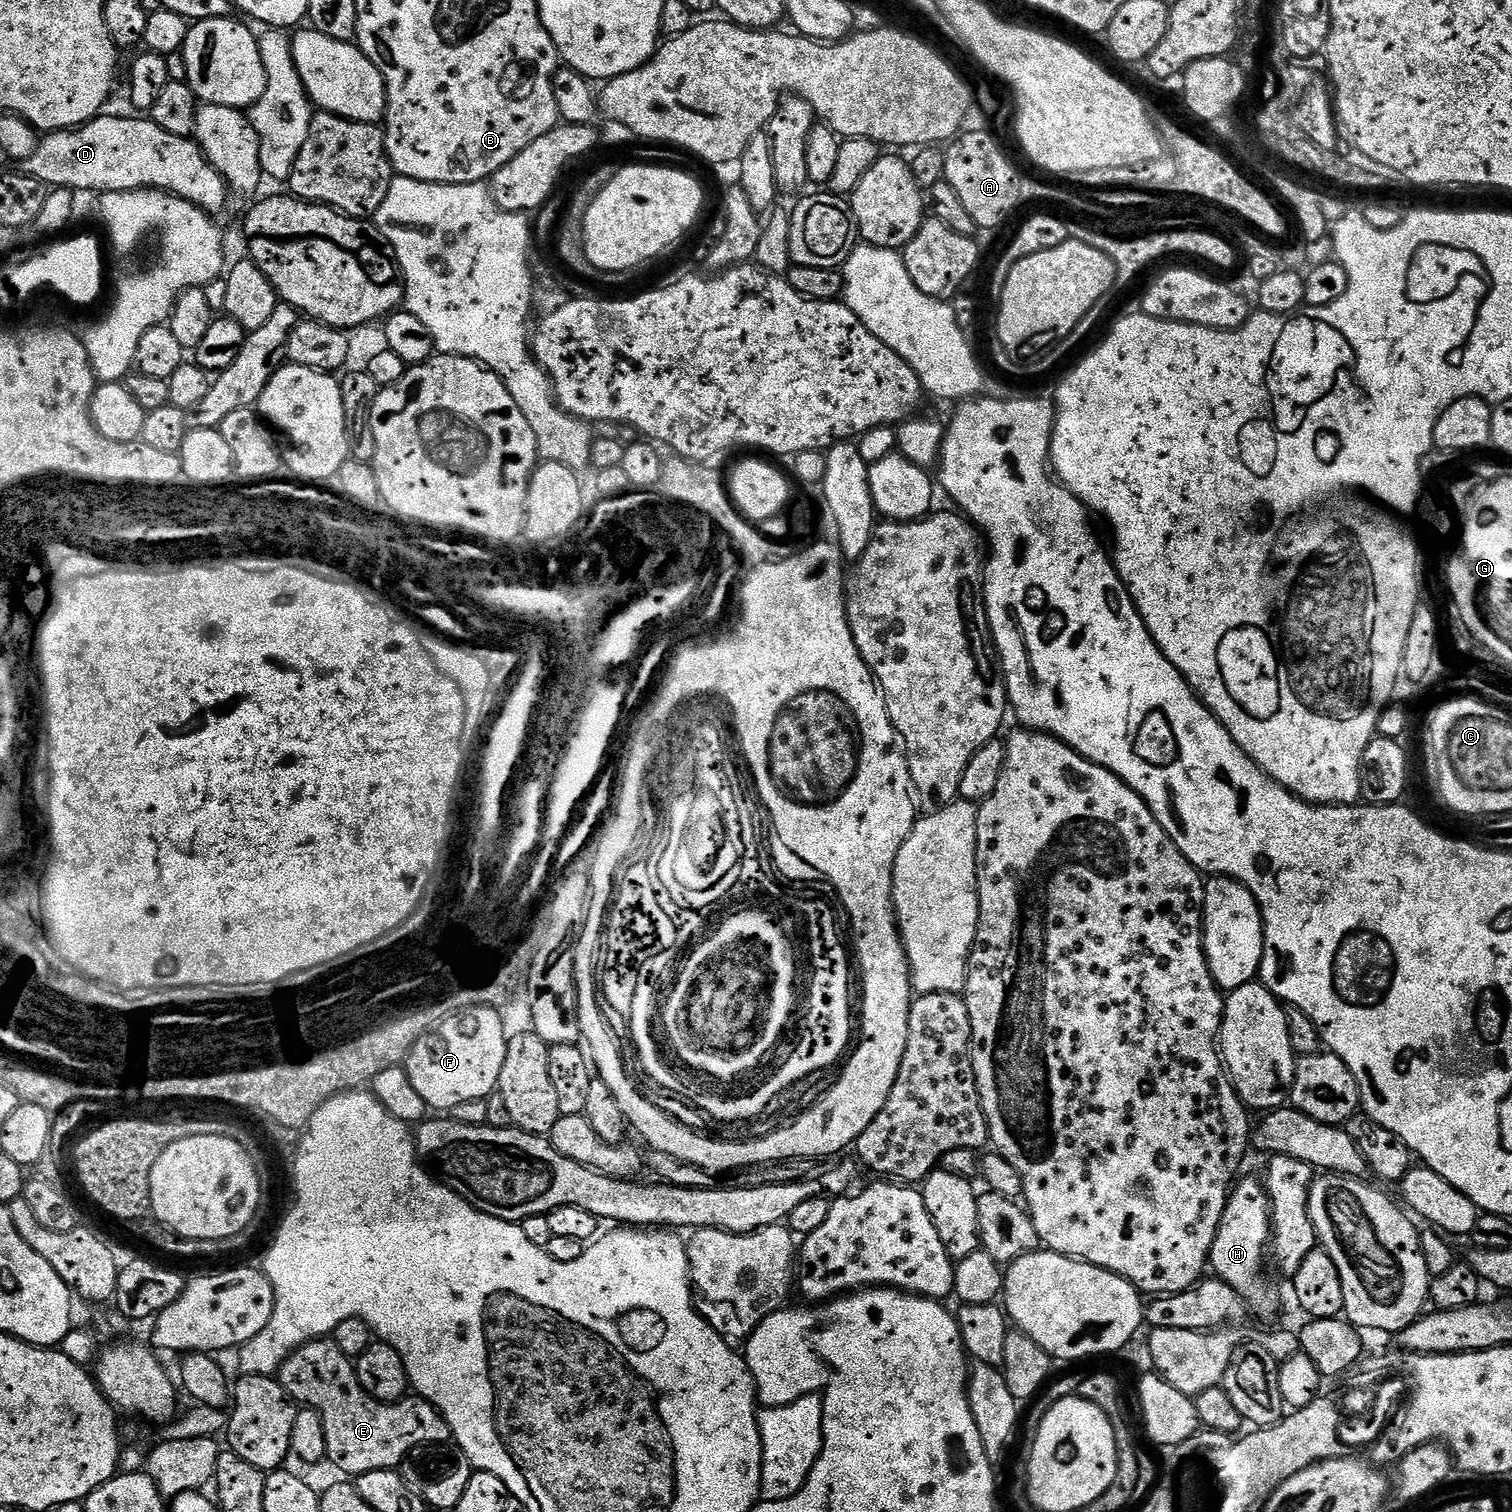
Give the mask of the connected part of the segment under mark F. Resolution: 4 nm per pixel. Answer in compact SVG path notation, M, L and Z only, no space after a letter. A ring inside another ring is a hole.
M469 1008L427 1032L414 1045L406 1067L410 1083L429 1109L451 1110L454 1106L462 1106L462 1102L487 1100L497 1091L496 1083L502 1074L502 1062L506 1062L509 1038L500 1016L503 1015L494 1008Z

